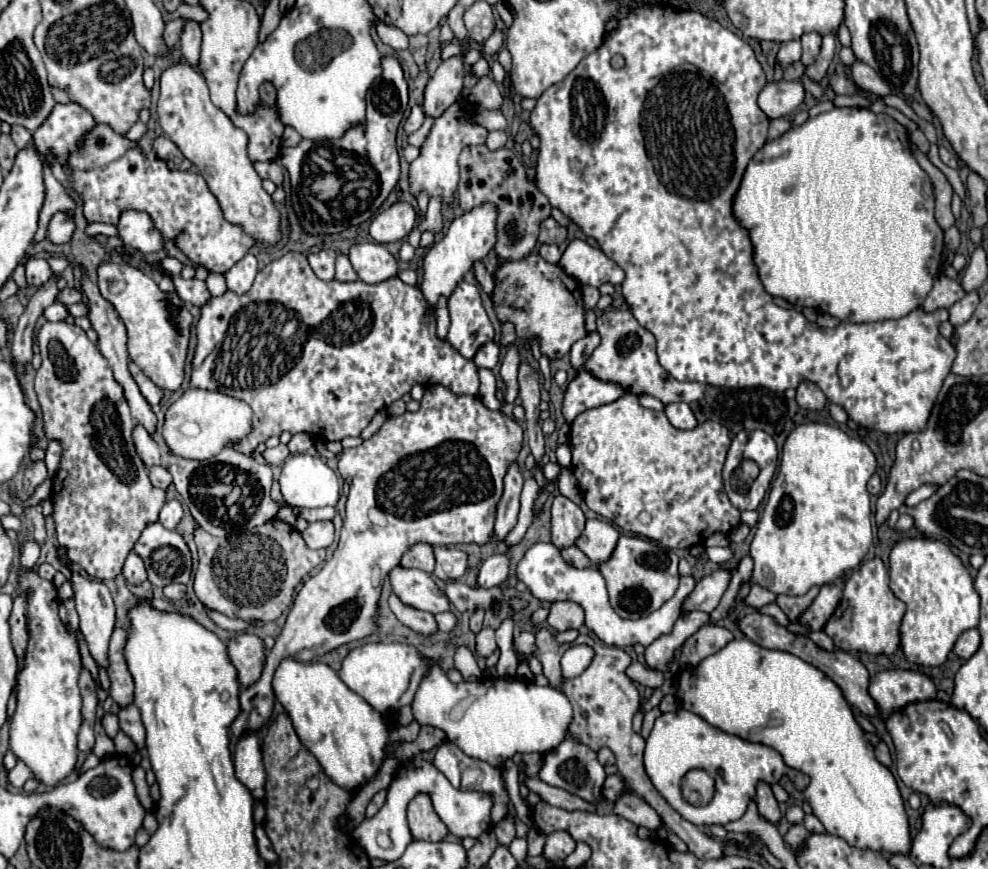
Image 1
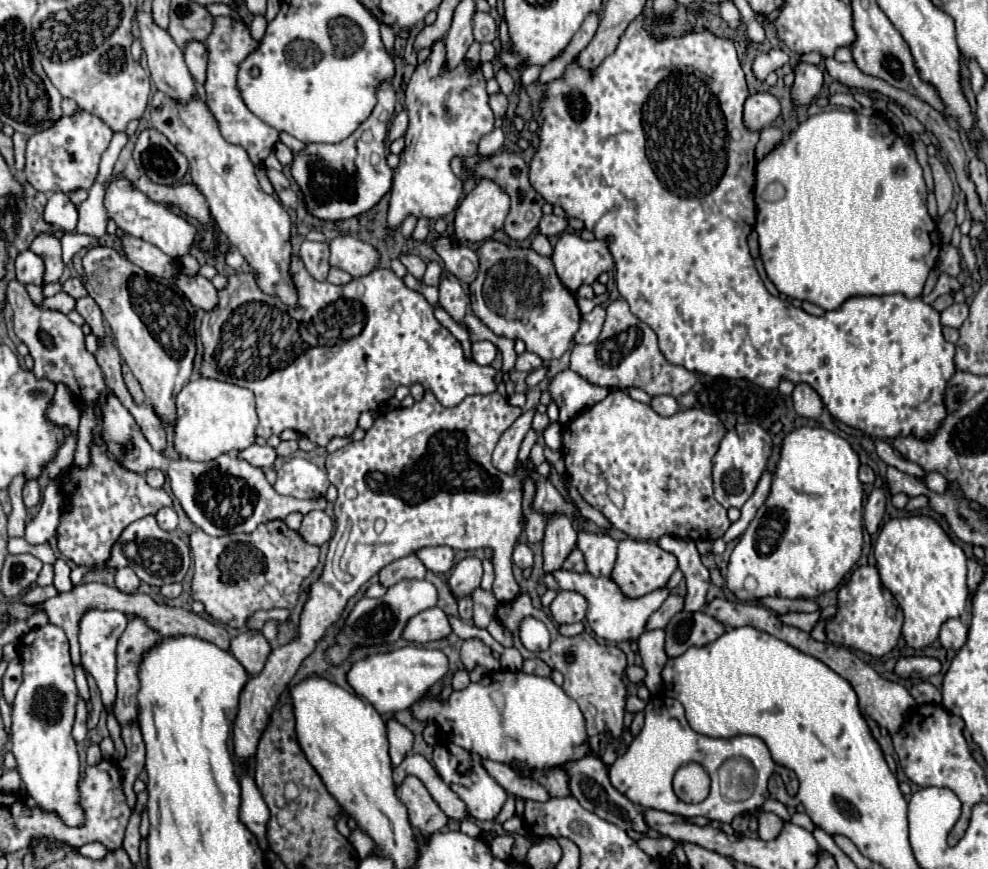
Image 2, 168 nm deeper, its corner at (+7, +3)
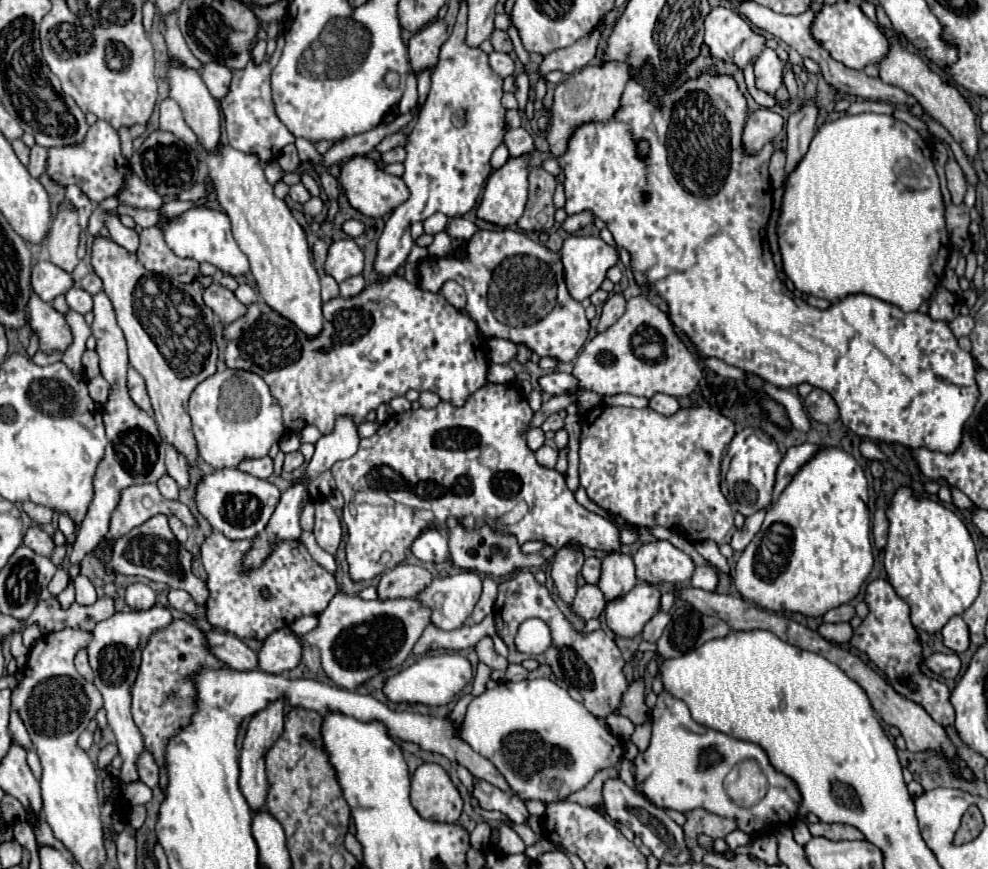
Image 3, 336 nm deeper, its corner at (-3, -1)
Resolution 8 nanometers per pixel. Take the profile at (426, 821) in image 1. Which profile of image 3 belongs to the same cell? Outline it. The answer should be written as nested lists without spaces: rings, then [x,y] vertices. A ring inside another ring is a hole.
[[[422,764],[412,776],[412,806],[424,820],[454,824],[462,814],[462,798],[446,770]]]

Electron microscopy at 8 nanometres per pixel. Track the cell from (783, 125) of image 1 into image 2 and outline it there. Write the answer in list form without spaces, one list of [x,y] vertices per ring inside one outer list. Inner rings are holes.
[[[774,126],[764,128],[764,130],[760,132],[760,142],[758,142],[758,146],[756,146],[756,158],[762,160],[762,158],[764,158],[770,150],[774,150],[780,142],[782,142],[782,132],[780,132],[778,128],[774,128]]]

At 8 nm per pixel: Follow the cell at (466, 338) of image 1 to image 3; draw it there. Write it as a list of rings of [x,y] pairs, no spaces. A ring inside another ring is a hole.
[[[446,282],[440,292],[454,308],[458,308],[458,310],[466,308],[466,292],[458,282]]]

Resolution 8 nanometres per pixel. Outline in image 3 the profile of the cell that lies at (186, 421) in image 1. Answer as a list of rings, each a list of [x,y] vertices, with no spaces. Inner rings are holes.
[[[228,368],[216,372],[196,386],[188,410],[198,454],[212,468],[234,468],[244,458],[262,458],[286,432],[280,406],[274,402],[266,382],[254,372]]]

